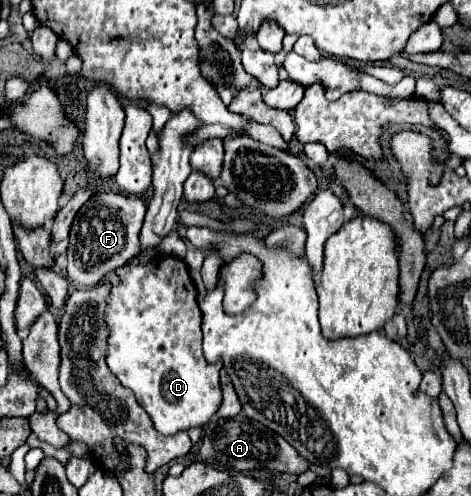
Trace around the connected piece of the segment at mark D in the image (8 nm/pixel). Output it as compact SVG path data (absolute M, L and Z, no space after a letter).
M157 255L147 263L129 263L115 271L119 285L111 287L105 311L105 323L109 329L105 361L111 373L133 391L137 403L147 411L153 427L163 435L187 431L191 427L203 427L215 415L221 405L219 371L223 363L207 363L201 349L201 311L197 305L197 291L189 275L187 263L181 257Z

